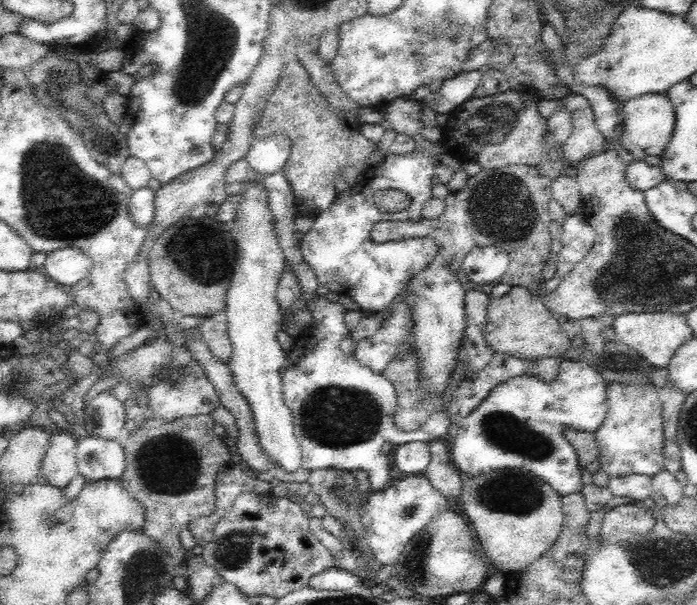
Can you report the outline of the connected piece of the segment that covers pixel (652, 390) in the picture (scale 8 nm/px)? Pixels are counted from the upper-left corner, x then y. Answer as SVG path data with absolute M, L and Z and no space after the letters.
M607 384L608 411L604 423L596 430L596 443L599 444L599 456L601 469L604 469L610 478L626 476L628 474L644 474L654 476L663 469L664 446L666 437L664 434L664 420L662 417L662 406L660 401L660 390L656 386L643 384Z

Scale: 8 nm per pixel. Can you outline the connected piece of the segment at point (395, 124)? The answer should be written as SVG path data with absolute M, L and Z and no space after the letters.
M398 97L384 108L385 127L397 133L414 136L423 127L420 119L422 105L411 97Z

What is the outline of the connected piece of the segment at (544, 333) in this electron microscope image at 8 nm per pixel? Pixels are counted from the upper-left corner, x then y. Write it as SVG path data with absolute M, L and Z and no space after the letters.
M513 286L507 294L500 297L490 295L482 333L494 352L528 361L562 356L570 348L571 341L558 319L552 317L546 308L542 297L522 286Z

